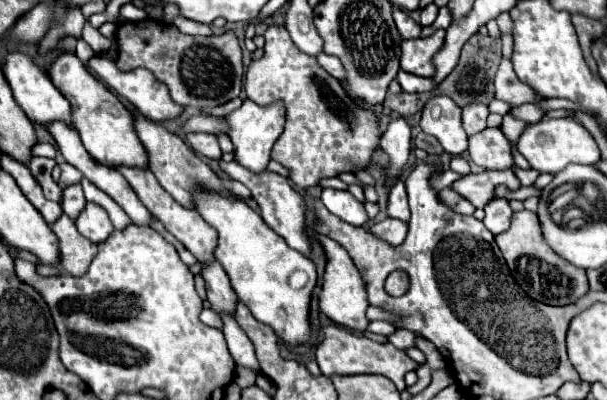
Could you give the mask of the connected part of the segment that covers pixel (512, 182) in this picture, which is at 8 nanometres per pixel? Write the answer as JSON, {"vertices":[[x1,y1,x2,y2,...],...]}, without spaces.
{"vertices":[[485,170,479,174,467,174,455,180,451,188,455,188,455,192,461,192,461,196,467,198,475,208,483,208,493,198,493,188,497,184,505,184,513,190,521,186,513,170,501,170,501,172]]}

